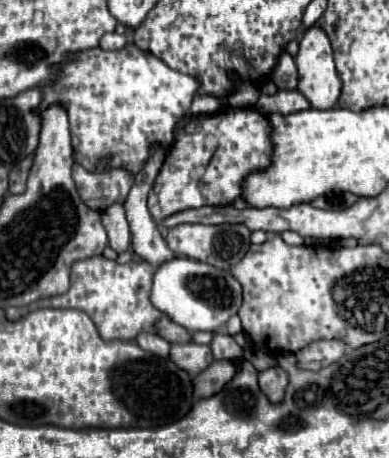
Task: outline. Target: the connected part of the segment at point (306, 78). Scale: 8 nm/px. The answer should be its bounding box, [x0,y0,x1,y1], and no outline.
[297,24,341,108]

